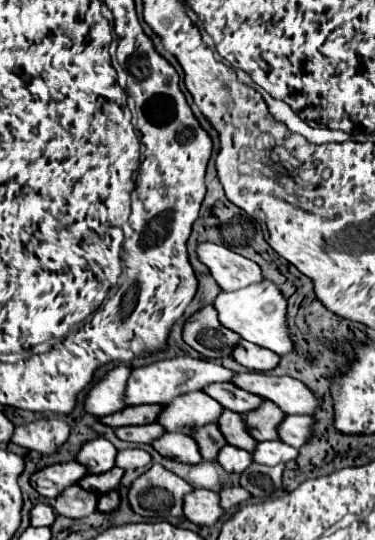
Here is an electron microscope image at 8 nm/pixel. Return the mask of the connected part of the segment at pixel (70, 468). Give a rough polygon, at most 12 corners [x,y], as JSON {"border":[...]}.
{"border":[[61,462],[37,470],[31,476],[47,478],[55,498],[63,488],[77,484],[87,470],[79,462]]}

